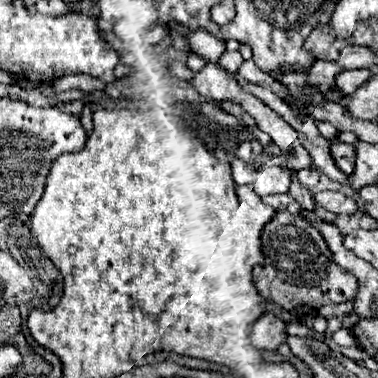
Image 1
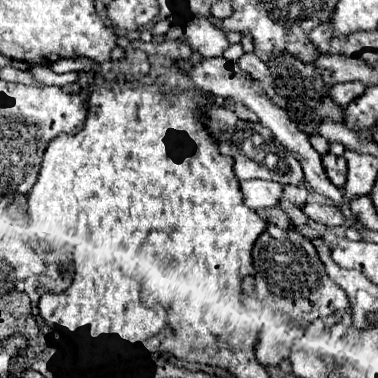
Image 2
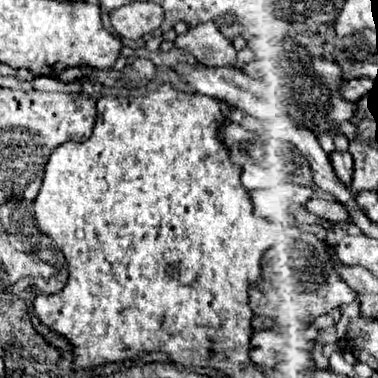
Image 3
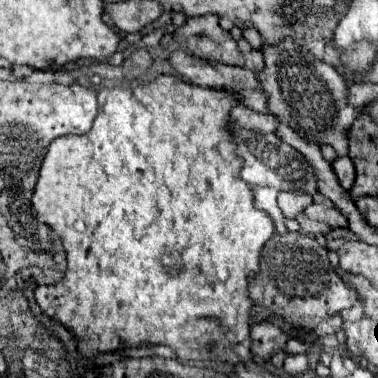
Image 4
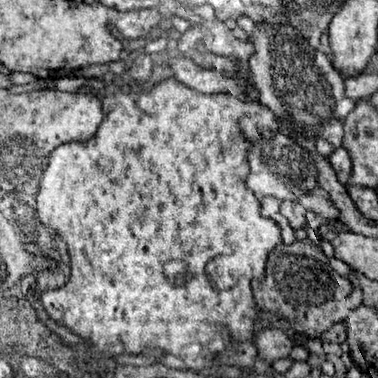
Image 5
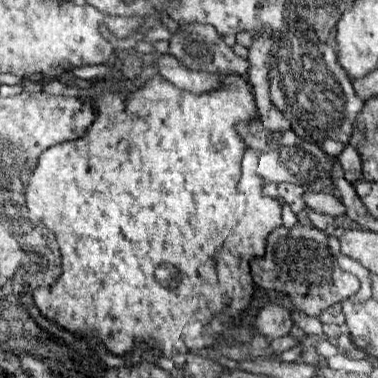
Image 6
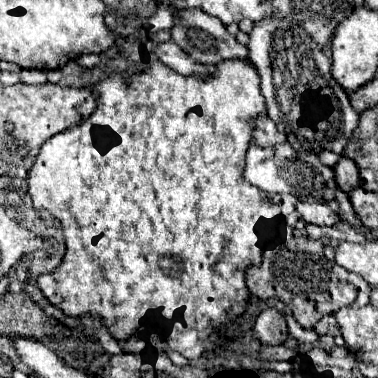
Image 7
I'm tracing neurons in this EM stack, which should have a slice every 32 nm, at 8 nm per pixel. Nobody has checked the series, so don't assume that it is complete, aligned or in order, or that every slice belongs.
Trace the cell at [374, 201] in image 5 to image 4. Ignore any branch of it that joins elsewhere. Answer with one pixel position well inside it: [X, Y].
[371, 208]

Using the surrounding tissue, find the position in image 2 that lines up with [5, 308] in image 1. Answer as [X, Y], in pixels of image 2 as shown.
[15, 296]

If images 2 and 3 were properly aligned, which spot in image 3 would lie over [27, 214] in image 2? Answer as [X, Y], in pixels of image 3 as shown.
[34, 220]

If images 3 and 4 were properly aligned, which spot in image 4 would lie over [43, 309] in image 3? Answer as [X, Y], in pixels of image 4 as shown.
[43, 303]

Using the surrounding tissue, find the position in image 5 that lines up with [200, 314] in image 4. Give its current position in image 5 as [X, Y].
[205, 322]

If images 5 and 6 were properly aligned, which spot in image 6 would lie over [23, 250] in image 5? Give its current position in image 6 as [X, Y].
[14, 253]

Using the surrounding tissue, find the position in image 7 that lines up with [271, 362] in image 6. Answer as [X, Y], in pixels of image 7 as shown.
[267, 373]

